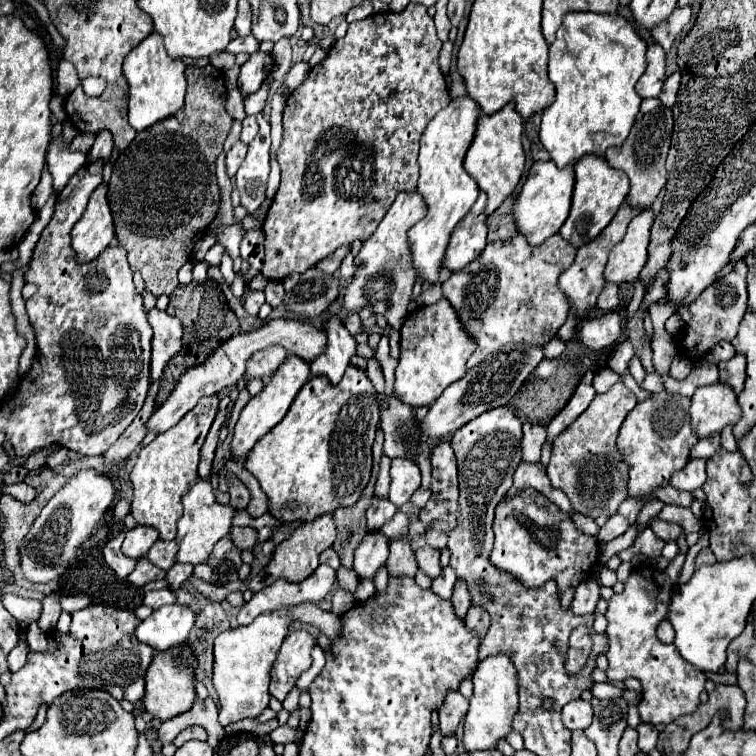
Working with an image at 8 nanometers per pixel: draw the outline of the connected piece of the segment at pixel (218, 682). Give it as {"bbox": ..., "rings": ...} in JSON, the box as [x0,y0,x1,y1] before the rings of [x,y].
{"bbox":[213,603,341,727],"rings":[[[301,603],[293,607],[279,607],[269,613],[261,613],[253,623],[239,625],[235,629],[229,629],[215,637],[213,649],[215,649],[215,667],[213,667],[213,685],[219,693],[221,711],[219,711],[219,723],[225,727],[239,719],[255,719],[259,717],[267,705],[269,705],[269,681],[271,681],[271,667],[277,659],[279,647],[283,639],[289,635],[291,623],[299,619],[303,623],[317,625],[329,639],[335,639],[341,631],[341,623],[337,623],[337,615],[331,611],[325,613],[313,603]]]}

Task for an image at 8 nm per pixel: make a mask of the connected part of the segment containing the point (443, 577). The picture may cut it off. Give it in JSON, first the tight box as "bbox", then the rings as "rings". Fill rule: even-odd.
{"bbox":[431,565,457,599],"rings":[[[447,565],[447,567],[445,567],[445,569],[433,579],[431,589],[433,589],[439,597],[443,597],[443,599],[451,599],[451,593],[453,593],[453,585],[455,585],[455,581],[457,581],[457,575],[455,575],[453,567]]]}

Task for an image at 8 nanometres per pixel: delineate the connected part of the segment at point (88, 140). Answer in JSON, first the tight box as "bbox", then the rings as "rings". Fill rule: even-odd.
{"bbox":[71,133,95,153],"rings":[[[79,133],[71,143],[71,151],[81,151],[83,153],[89,152],[93,143],[95,142],[94,135],[90,134],[82,136],[82,133]]]}

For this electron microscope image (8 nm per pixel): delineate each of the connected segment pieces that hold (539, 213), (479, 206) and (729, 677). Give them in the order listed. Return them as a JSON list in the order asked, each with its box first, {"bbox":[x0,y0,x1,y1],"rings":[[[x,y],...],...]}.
[{"bbox":[515,161,575,245],"rings":[[[535,161],[533,163],[533,167],[529,169],[529,175],[527,175],[527,181],[515,203],[517,227],[527,237],[529,243],[541,245],[547,237],[555,235],[561,229],[561,225],[565,223],[569,209],[571,209],[573,185],[575,185],[573,165],[559,169],[553,161]]]},{"bbox":[441,191,487,271],"rings":[[[481,191],[477,197],[477,203],[455,225],[449,247],[441,263],[443,269],[461,271],[465,265],[475,261],[485,249],[487,245],[487,227],[485,227],[485,213],[483,213],[485,201],[487,201],[487,195]]]},{"bbox":[704,672,737,685],"rings":[[[704,672],[707,679],[711,680],[715,684],[723,683],[723,684],[730,684],[734,685],[737,684],[736,674],[725,672],[725,673],[712,673],[712,672]]]}]

